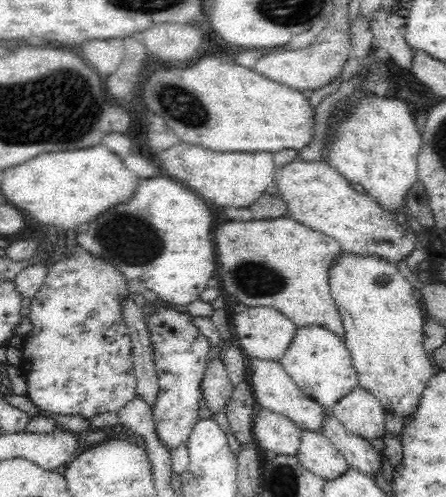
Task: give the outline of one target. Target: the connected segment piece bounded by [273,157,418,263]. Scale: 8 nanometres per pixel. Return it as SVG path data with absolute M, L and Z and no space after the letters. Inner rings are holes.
M296 157L283 166L276 166L273 184L278 196L287 204L288 216L333 238L342 251L376 255L396 263L418 246L418 236L406 222L396 222L374 197L356 192L324 158L306 161Z

